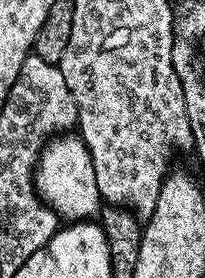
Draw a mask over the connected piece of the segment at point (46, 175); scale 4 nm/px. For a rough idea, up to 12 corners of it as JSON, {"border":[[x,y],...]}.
{"border":[[78,135],[39,152],[35,191],[67,223],[101,213],[97,171]]}

